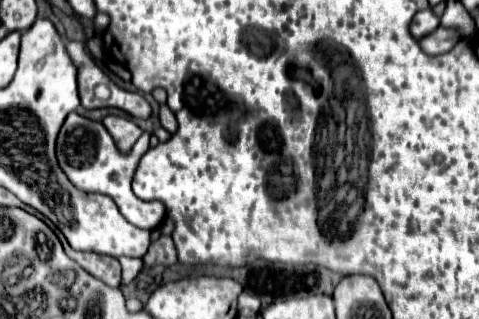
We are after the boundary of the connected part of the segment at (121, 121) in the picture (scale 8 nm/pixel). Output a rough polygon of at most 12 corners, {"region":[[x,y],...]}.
{"region":[[108,115],[102,124],[128,154],[142,130],[133,119]]}

